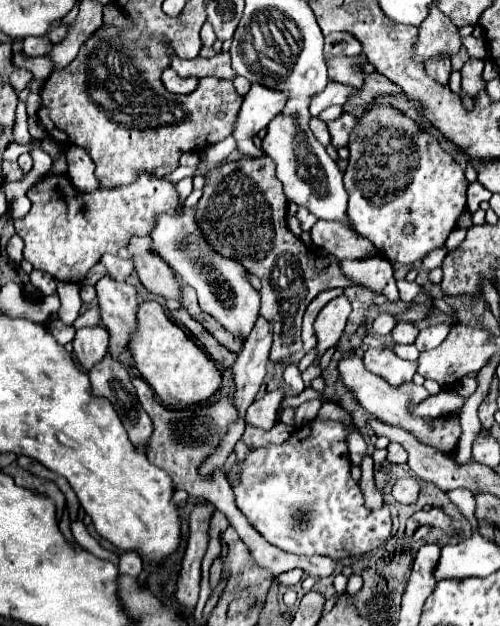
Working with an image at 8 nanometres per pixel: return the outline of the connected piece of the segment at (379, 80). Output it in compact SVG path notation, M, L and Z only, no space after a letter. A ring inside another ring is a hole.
M371 73L367 75L365 79L365 85L359 89L357 95L353 95L349 99L351 105L365 105L367 101L379 97L379 95L385 95L385 93L397 93L401 91L395 83L391 83L385 75L379 75L379 73Z

